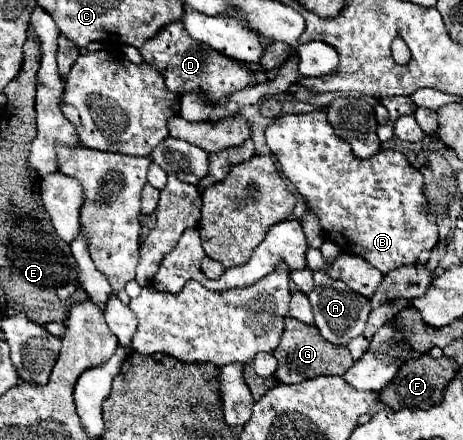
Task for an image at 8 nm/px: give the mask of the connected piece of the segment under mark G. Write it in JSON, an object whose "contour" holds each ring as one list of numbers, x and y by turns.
{"contour":[[285,318,285,332,273,356,279,362,275,378,283,384,299,384,303,380,317,378,321,374,343,376,353,366,353,360,347,348,335,348,333,344,327,344,327,340,323,340,323,336,315,326,299,324,295,318]]}

